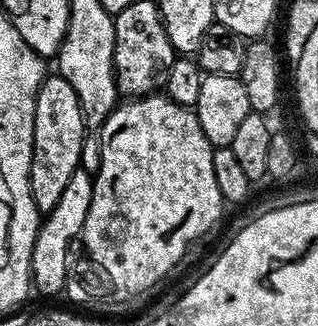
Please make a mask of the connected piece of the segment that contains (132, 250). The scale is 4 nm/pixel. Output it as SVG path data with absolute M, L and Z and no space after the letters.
M150 95L126 100L118 104L112 115L105 120L105 125L99 131L101 142L101 162L93 177L93 194L91 195L91 207L87 211L85 226L81 229L80 240L85 241L85 257L76 258L72 266L69 279L65 282L64 296L78 301L81 305L121 305L148 289L153 289L181 260L189 249L192 241L197 241L217 220L221 217L223 202L219 183L215 183L215 163L213 162L214 146L210 145L207 135L203 135L203 127L199 127L199 119L193 109L182 105L176 105L170 97L164 95Z

